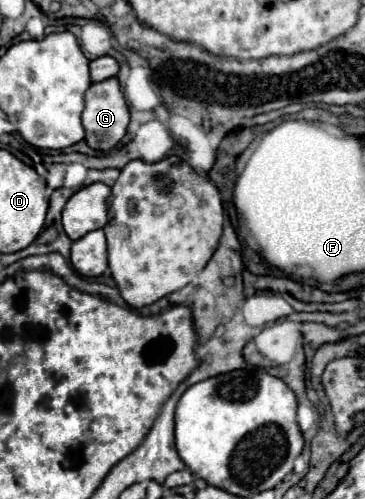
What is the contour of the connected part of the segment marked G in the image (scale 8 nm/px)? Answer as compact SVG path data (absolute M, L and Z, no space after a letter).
M112 77L100 83L92 83L90 89L86 91L86 107L82 113L82 125L86 129L86 143L96 151L110 151L126 135L128 121L130 121L130 111L128 111L128 103L122 95L118 79Z

